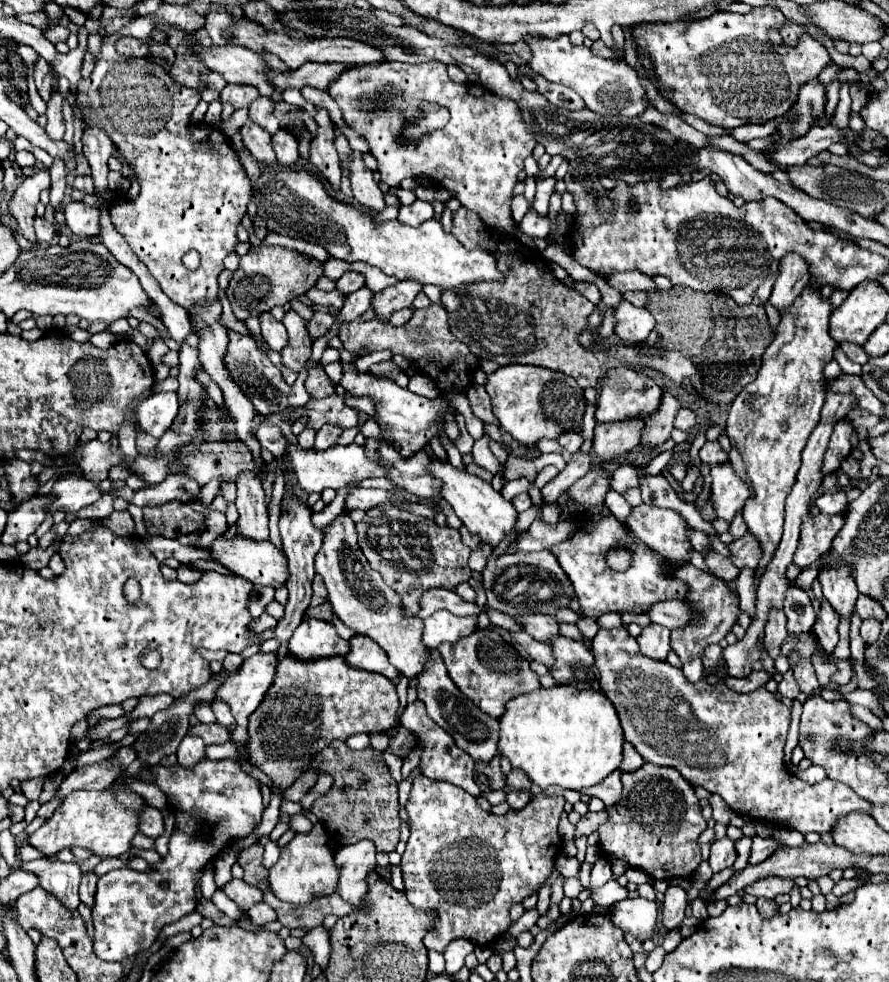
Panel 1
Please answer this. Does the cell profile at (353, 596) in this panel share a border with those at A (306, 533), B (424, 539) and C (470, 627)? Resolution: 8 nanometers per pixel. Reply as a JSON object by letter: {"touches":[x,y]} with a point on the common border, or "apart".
{"A":{"touches":[316,554]},"B":{"touches":[381,576]},"C":{"touches":[421,636]}}

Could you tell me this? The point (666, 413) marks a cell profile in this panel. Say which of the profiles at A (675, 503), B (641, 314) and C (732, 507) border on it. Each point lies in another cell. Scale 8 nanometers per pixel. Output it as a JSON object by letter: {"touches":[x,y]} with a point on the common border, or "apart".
{"A":"apart","B":"apart","C":"apart"}

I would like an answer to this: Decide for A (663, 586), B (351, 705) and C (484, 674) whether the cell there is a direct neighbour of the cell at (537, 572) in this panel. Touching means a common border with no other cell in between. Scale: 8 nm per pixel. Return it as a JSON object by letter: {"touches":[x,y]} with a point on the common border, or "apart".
{"A":{"touches":[562,570]},"B":"apart","C":"apart"}

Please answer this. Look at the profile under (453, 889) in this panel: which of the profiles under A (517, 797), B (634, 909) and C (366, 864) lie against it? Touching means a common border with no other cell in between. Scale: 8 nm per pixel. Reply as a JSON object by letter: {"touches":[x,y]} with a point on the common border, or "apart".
{"A":{"touches":[524,805]},"B":"apart","C":"apart"}

